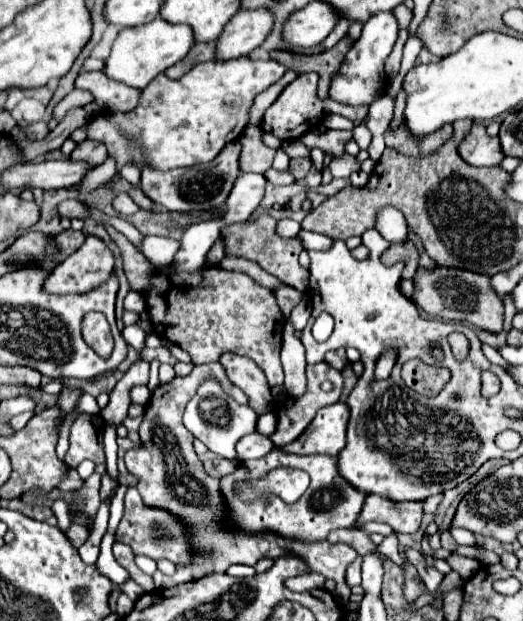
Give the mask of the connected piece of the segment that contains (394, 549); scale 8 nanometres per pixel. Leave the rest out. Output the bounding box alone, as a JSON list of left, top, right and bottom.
[380,532,404,565]

